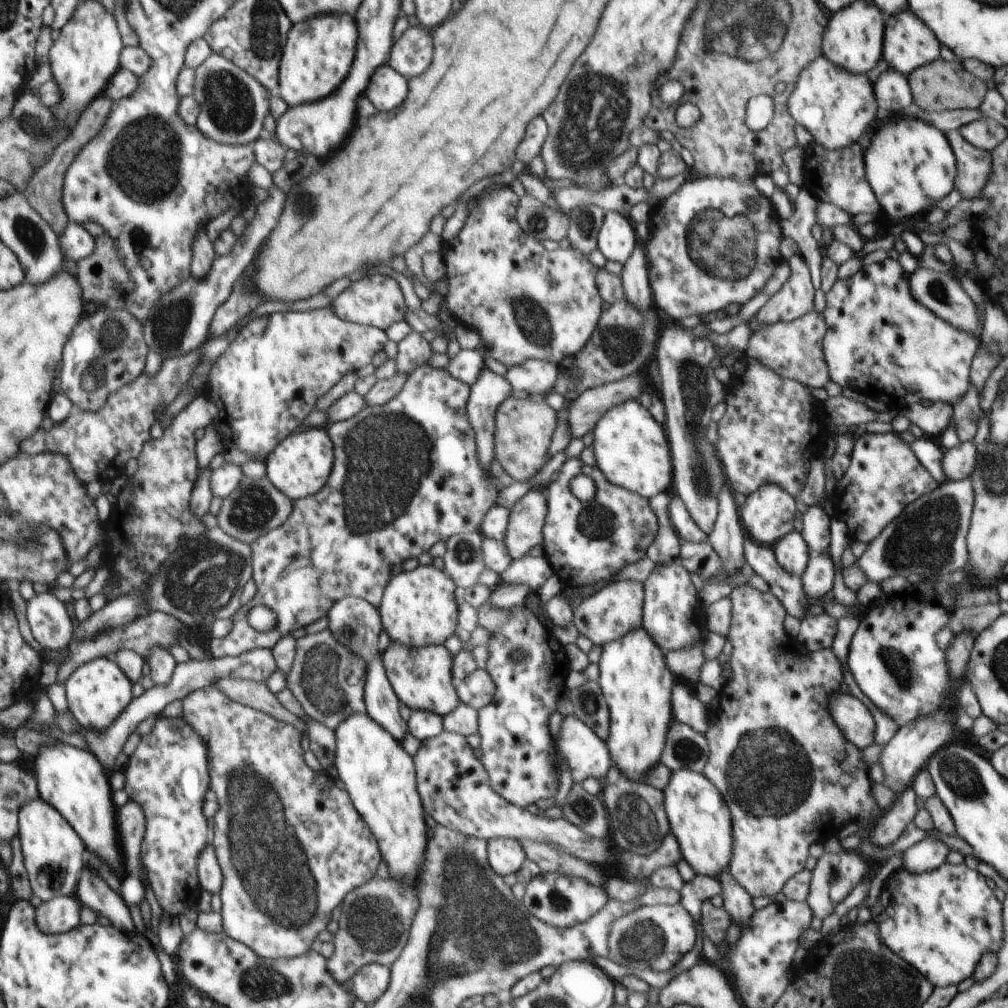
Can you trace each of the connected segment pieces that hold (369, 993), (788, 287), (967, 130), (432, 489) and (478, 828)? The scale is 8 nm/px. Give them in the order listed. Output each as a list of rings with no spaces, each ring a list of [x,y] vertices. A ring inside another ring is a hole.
[[[372,963],[362,966],[352,978],[352,994],[371,1006],[388,988],[390,967]]]
[[[794,255],[788,261],[791,276],[780,290],[754,315],[761,326],[773,325],[777,322],[788,322],[814,311],[814,292],[816,288],[811,279],[811,272],[801,255]]]
[[[980,118],[959,128],[963,137],[976,148],[991,151],[1006,138],[1001,124],[989,118]]]
[[[421,365],[414,372],[407,376],[406,382],[402,386],[402,390],[386,402],[383,406],[365,406],[358,414],[343,422],[334,422],[327,426],[326,430],[330,436],[330,441],[333,445],[334,465],[332,472],[326,480],[326,485],[317,494],[307,498],[298,499],[293,502],[293,510],[290,517],[275,530],[270,530],[269,533],[262,534],[257,541],[252,542],[252,579],[254,580],[257,592],[245,606],[241,607],[234,614],[232,631],[224,638],[212,638],[208,642],[208,650],[212,657],[234,657],[240,656],[243,653],[249,653],[255,649],[272,649],[274,646],[288,634],[304,629],[311,623],[327,616],[334,602],[340,600],[341,597],[357,597],[370,602],[370,605],[377,608],[382,602],[382,594],[386,589],[386,584],[392,578],[394,570],[402,571],[402,562],[410,558],[418,559],[420,554],[428,553],[430,548],[440,541],[446,541],[448,538],[461,533],[470,533],[480,531],[484,516],[497,505],[498,490],[496,486],[490,482],[490,476],[478,462],[478,452],[476,452],[476,434],[474,428],[468,420],[466,414],[466,406],[469,400],[470,388],[464,382],[460,382],[456,378],[452,378],[446,369],[434,369],[432,366]],[[256,606],[268,606],[270,610],[274,610],[276,614],[276,628],[270,632],[258,632],[254,630],[248,623],[248,612]]]
[[[443,731],[440,735],[422,740],[412,760],[422,810],[438,825],[464,834],[468,838],[480,838],[486,842],[496,838],[508,838],[550,844],[560,852],[592,862],[600,868],[605,866],[604,864],[615,863],[610,854],[608,838],[588,837],[564,817],[541,818],[536,814],[530,814],[526,808],[516,807],[496,794],[490,787],[484,766],[474,756],[473,749],[462,734]]]

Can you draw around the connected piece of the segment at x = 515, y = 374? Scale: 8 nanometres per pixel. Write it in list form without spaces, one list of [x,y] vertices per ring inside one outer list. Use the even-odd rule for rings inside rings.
[[[530,359],[508,367],[504,377],[514,391],[548,395],[556,384],[559,370],[559,366],[554,363]]]

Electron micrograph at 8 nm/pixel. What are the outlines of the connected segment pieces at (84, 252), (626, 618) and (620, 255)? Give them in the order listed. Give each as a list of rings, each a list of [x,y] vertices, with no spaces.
[[[69,221],[58,238],[61,250],[64,252],[64,260],[74,260],[74,262],[85,260],[96,249],[96,239],[80,223]]]
[[[612,580],[573,608],[572,626],[588,637],[594,645],[606,644],[626,636],[630,630],[643,627],[643,584],[634,580]]]
[[[616,211],[605,213],[597,248],[608,261],[624,264],[636,246],[635,224]]]

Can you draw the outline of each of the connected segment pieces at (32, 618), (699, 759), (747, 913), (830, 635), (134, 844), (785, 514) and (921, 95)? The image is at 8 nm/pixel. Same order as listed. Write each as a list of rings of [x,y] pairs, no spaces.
[[[35,593],[34,598],[26,602],[26,616],[30,629],[32,629],[32,635],[34,635],[34,639],[38,641],[38,644],[42,646],[42,649],[60,651],[69,646],[74,626],[72,626],[72,620],[70,620],[68,612],[66,612],[66,606],[54,594]]]
[[[673,720],[666,732],[660,763],[672,770],[703,773],[708,759],[708,742],[704,735],[686,724]]]
[[[722,870],[718,876],[714,876],[718,884],[722,886],[720,896],[724,900],[723,908],[728,912],[732,922],[735,922],[740,928],[746,928],[750,924],[750,918],[754,914],[753,898],[742,886],[732,878],[728,870]]]
[[[826,613],[805,617],[801,621],[796,640],[810,652],[831,648],[837,629],[836,622]]]
[[[128,801],[117,807],[117,828],[122,840],[122,850],[126,850],[126,870],[140,876],[140,846],[145,834],[145,818],[140,804]]]
[[[770,484],[759,487],[758,490],[748,495],[746,502],[739,507],[739,519],[746,535],[757,544],[773,547],[783,537],[795,530],[794,519],[798,510],[796,501],[796,498],[790,496],[778,485]]]
[[[958,57],[952,61],[937,58],[930,64],[913,70],[907,79],[911,88],[914,106],[931,113],[954,109],[978,109],[989,91],[986,81],[969,73]]]

